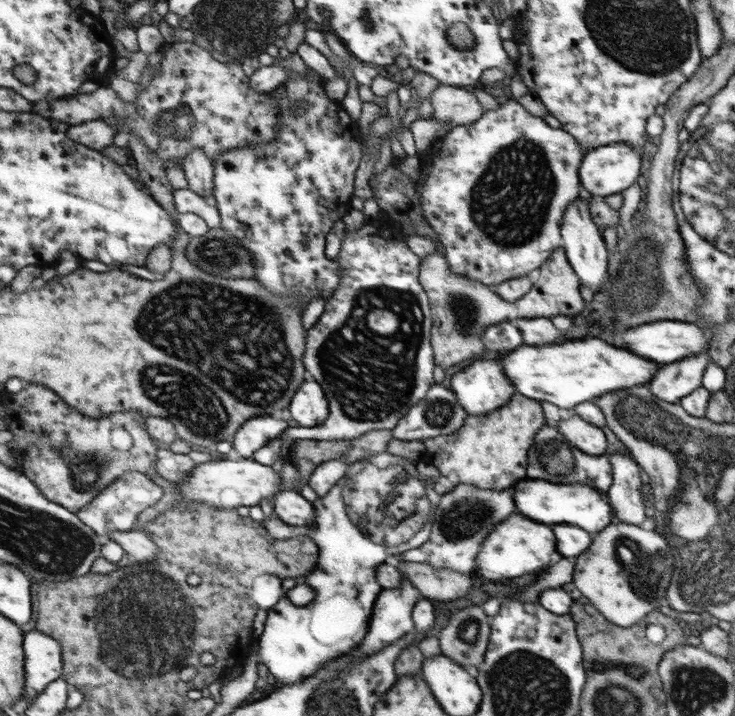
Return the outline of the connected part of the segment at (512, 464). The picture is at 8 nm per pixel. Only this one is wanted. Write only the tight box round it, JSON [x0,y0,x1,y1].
[424,392,546,491]

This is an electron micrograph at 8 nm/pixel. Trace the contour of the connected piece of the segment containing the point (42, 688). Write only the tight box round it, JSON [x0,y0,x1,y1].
[24,631,65,700]

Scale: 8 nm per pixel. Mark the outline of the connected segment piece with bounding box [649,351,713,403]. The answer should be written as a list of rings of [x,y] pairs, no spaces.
[[[702,351],[702,353],[696,353],[692,357],[686,357],[686,360],[661,364],[657,376],[649,382],[650,390],[666,402],[678,403],[681,398],[702,387],[704,370],[712,360],[713,356],[710,352]]]

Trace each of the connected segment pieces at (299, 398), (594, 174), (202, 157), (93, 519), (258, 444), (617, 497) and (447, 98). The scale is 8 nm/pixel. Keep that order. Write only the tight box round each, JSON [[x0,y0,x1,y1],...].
[[290,382,328,428],[579,143,642,195],[184,149,216,200],[79,470,162,540],[233,416,288,459],[605,450,650,527],[429,85,485,125]]

